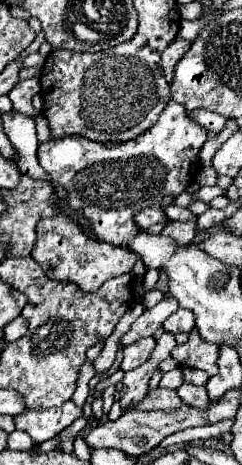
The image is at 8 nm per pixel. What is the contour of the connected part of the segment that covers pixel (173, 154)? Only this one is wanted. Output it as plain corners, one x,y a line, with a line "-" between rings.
169,101
165,111
161,113
157,125
153,125
147,133
131,139
127,143
95,143
85,137
63,137
63,139
49,139
39,143
39,163
51,177
51,181
59,183
67,191
67,209
79,211
89,221
97,239
111,243
115,247
123,247
129,243
129,237
135,237
141,229
133,221
135,213
147,209
149,205
161,205
167,195
177,199
199,173
199,149
207,141
207,131
195,123
183,105

